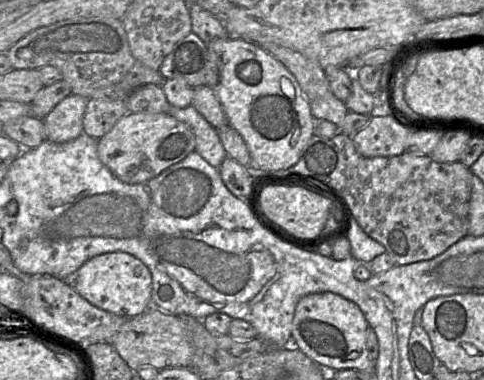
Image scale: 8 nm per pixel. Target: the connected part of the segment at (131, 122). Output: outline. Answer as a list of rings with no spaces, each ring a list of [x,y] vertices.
[[[128,112],[98,139],[101,162],[121,181],[129,184],[150,180],[195,151],[195,136],[188,125],[169,113]]]

